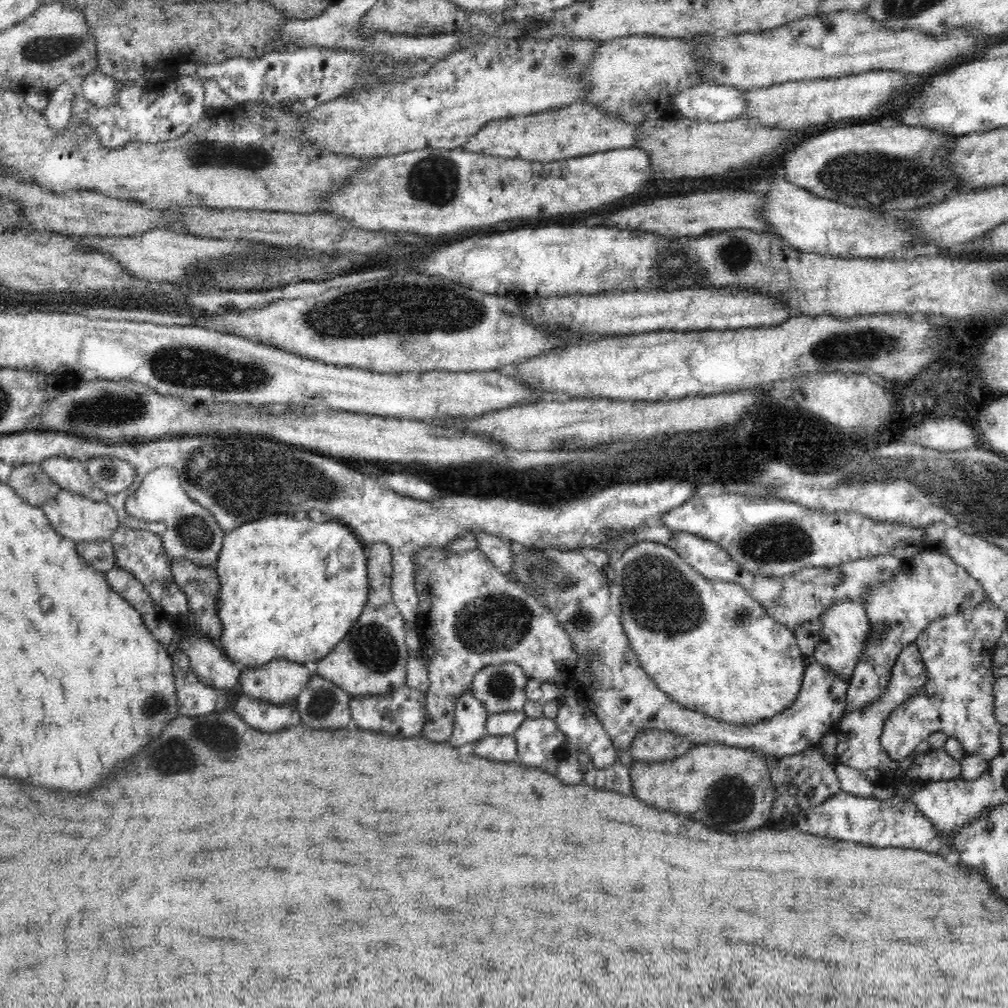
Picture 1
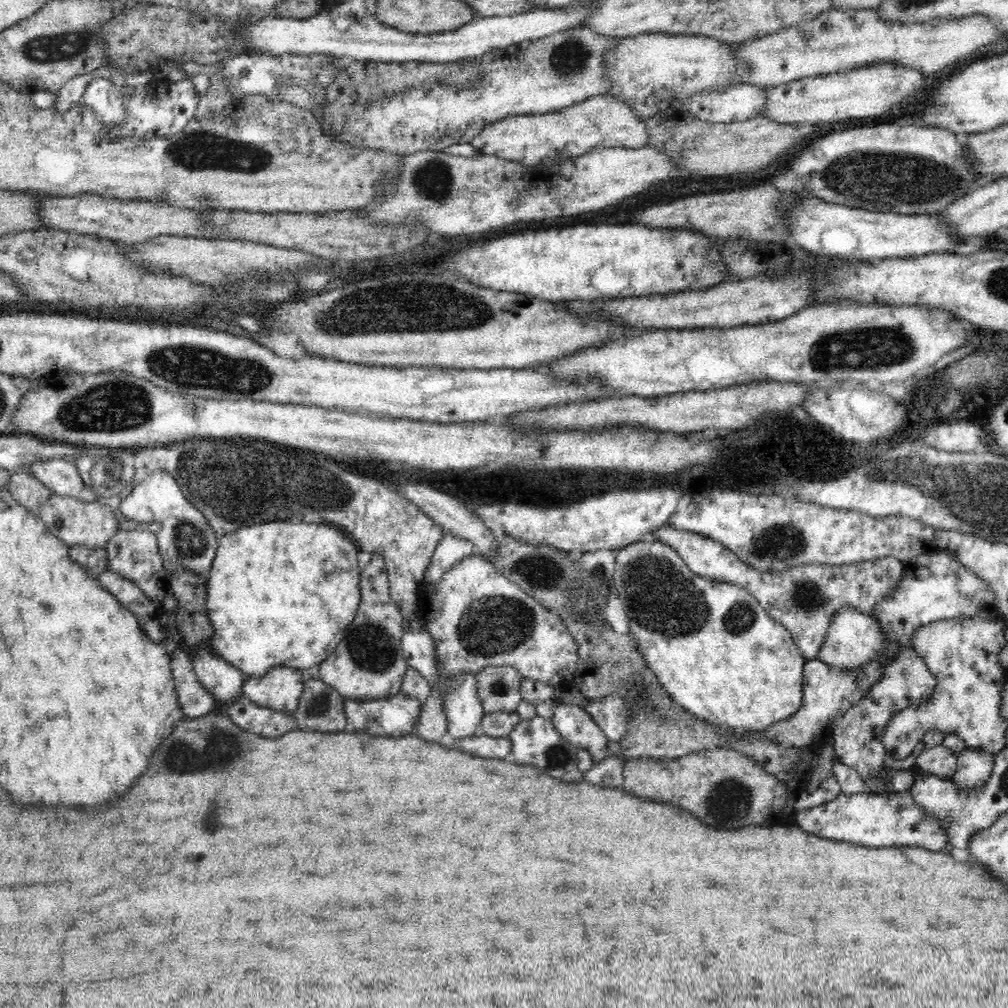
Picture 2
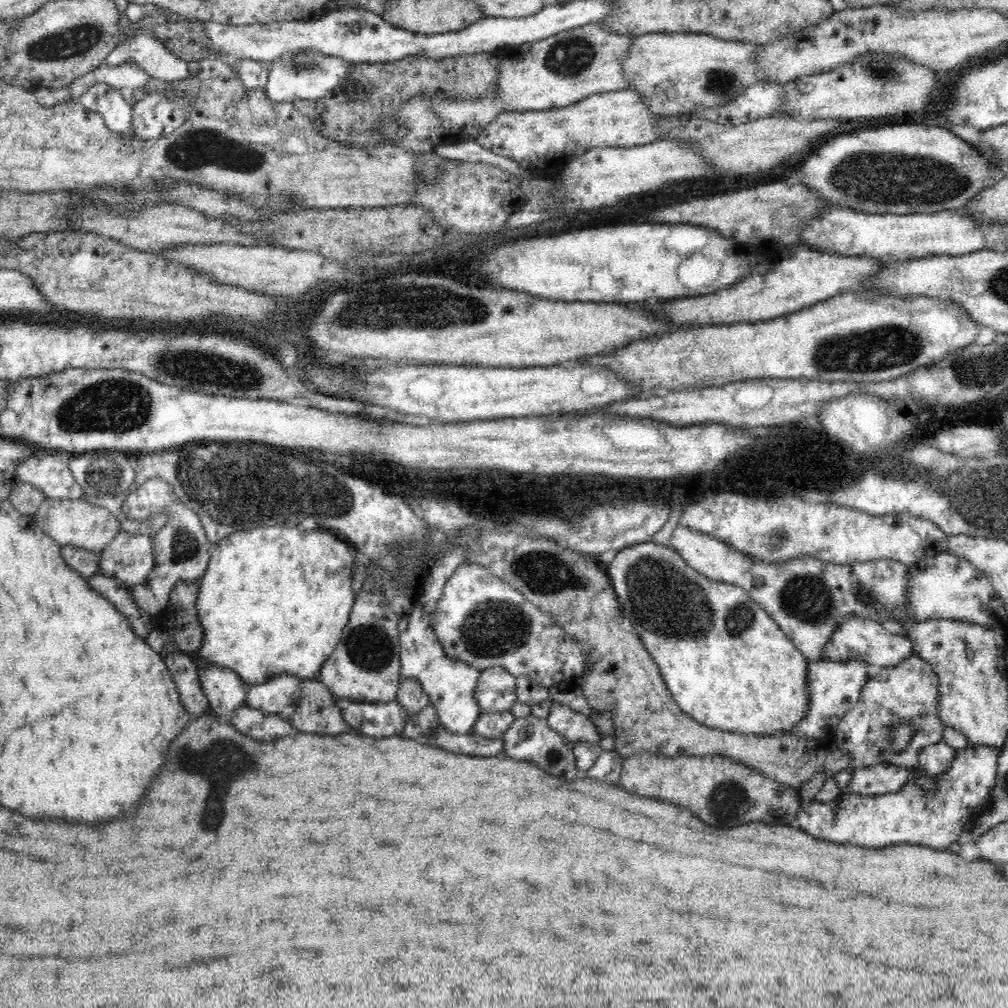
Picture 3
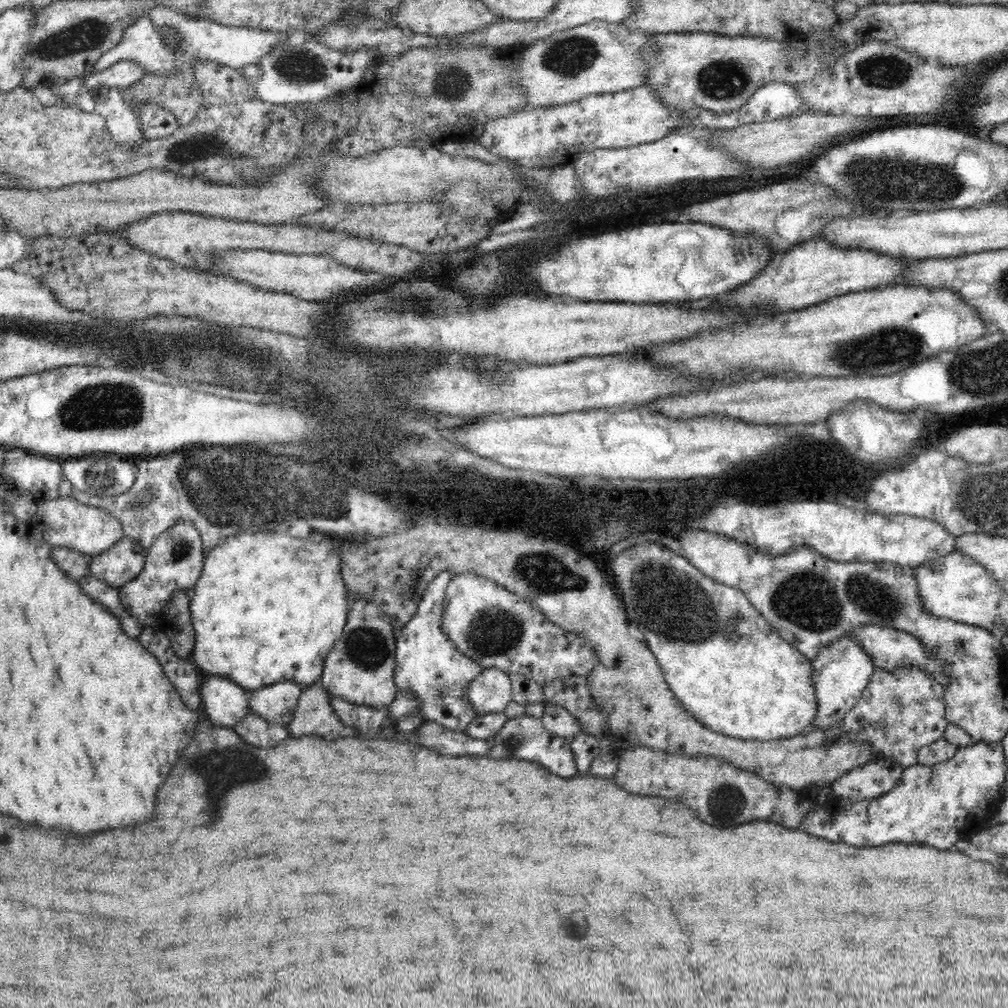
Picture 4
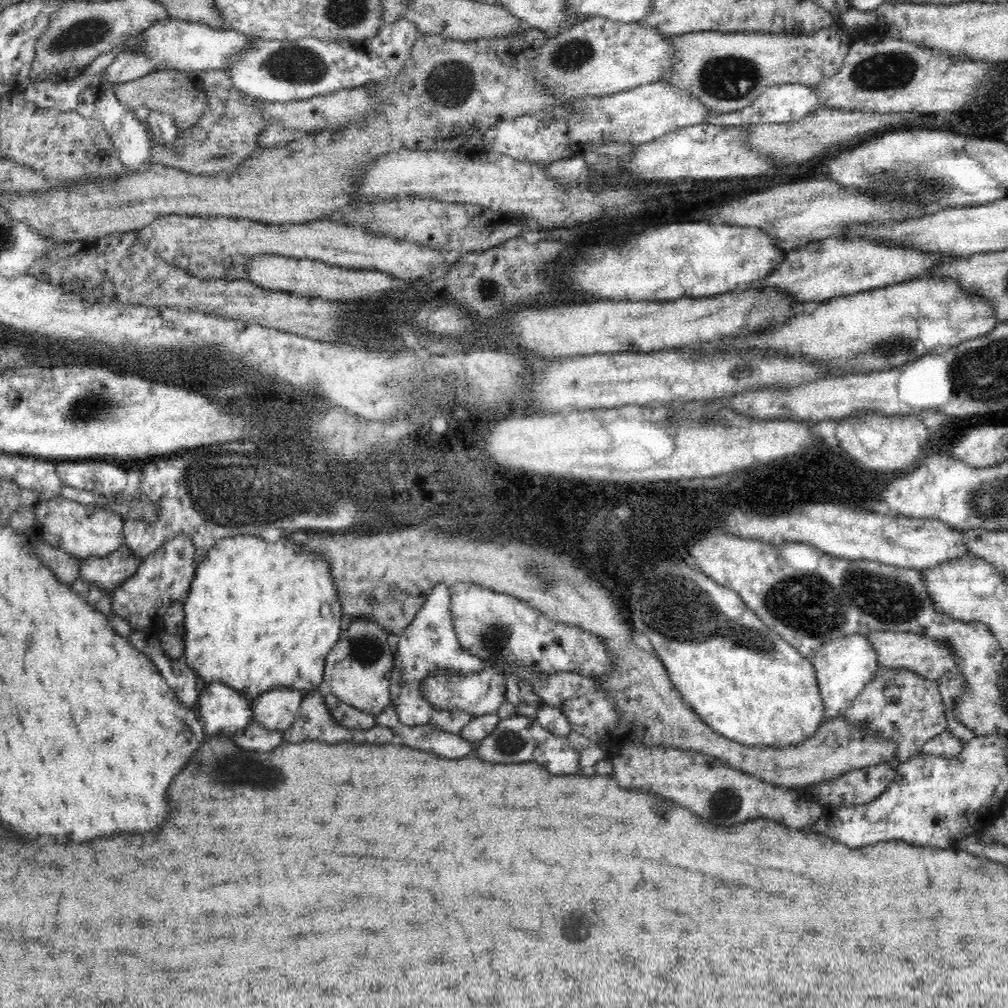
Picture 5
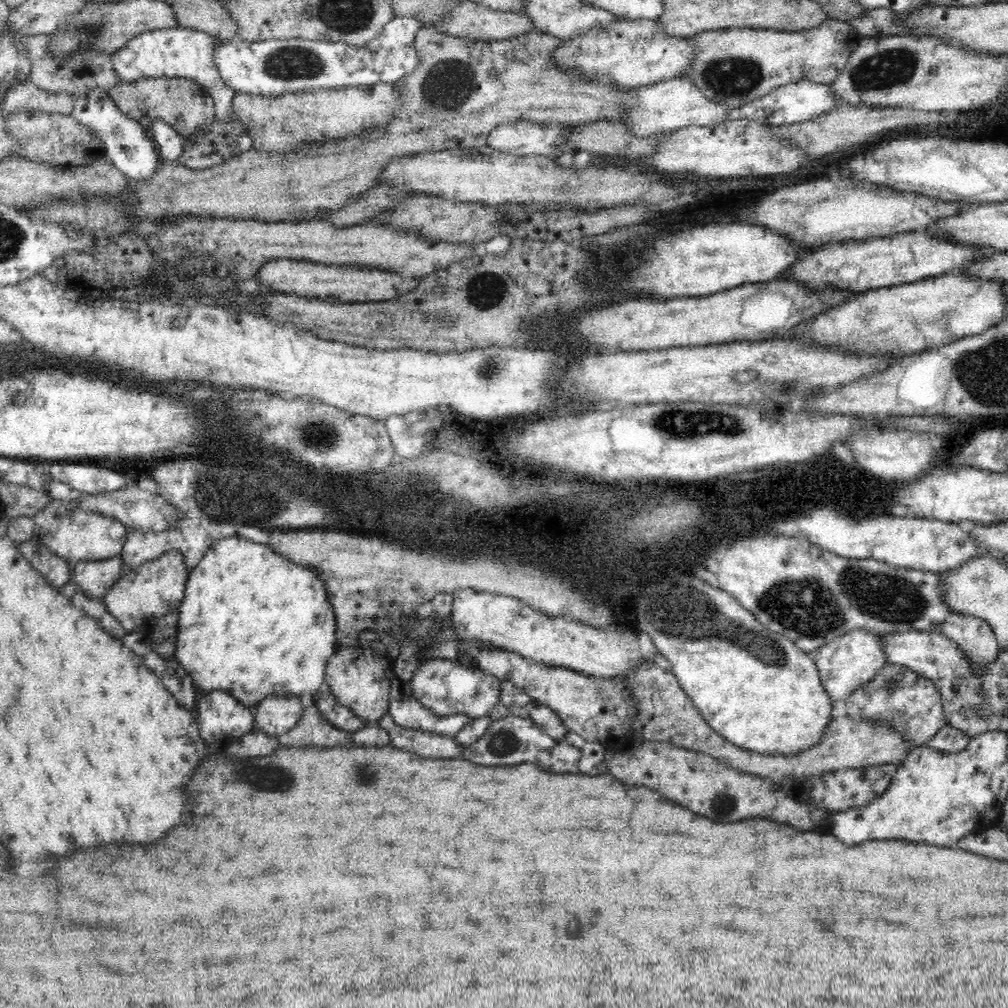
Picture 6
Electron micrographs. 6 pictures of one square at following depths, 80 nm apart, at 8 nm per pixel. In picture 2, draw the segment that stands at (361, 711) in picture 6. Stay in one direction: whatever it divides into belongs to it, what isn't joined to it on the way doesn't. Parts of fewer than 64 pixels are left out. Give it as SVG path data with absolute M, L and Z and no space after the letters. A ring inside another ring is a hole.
M374 555L361 574L360 604L358 610L356 610L354 621L347 627L334 654L329 654L328 658L319 664L320 679L345 699L369 701L372 699L387 699L400 693L403 678L407 671L401 648L401 636L406 630L402 627L404 619L401 609L394 604L389 590L389 576L384 566L384 557Z

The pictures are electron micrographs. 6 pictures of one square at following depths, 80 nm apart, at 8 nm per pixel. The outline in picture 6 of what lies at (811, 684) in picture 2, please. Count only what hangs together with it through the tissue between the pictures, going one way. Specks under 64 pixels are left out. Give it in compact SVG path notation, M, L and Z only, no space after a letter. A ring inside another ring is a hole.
M865 629L848 630L848 633L842 634L840 637L834 638L832 642L825 644L820 650L819 659L815 660L822 686L828 691L831 702L844 700L846 696L852 694L856 688L859 688L864 682L868 682L876 676L876 673L887 663L888 655L886 655L886 640L887 634L878 634L876 631Z

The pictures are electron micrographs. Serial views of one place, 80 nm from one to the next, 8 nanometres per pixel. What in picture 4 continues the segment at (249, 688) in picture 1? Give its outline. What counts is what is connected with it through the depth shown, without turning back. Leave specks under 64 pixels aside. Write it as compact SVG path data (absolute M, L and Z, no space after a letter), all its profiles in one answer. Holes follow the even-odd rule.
M278 682L250 693L249 710L272 724L288 724L296 710L303 687L294 682Z

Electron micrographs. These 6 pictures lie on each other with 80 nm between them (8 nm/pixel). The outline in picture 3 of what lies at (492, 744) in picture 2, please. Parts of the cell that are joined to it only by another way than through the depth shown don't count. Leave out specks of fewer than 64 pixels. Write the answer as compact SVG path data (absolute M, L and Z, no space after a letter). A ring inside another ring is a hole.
M443 725L436 726L436 730L430 736L438 736L436 746L444 748L454 754L472 754L472 756L496 756L502 752L501 738L486 738L474 732L468 734L454 734L443 728Z

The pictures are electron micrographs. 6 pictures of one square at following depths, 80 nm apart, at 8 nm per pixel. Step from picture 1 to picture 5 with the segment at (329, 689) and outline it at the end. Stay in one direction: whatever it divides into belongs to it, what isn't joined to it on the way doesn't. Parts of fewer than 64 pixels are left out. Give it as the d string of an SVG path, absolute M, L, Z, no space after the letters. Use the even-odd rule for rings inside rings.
M325 688L306 693L293 725L282 734L284 742L306 742L306 740L320 740L320 742L328 742L328 744L336 744L336 742L370 742L368 736L374 736L376 742L380 742L380 744L388 744L388 742L395 740L394 731L380 725L377 725L373 730L344 728L340 723L336 722L331 711L328 711L328 707L324 705L324 694Z

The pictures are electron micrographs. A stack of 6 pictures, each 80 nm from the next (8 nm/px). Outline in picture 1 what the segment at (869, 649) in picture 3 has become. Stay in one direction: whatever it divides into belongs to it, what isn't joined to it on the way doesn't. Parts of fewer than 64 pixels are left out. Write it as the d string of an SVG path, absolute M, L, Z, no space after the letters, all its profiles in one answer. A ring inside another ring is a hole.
M842 601L831 606L823 616L820 640L817 641L818 646L816 646L816 652L812 659L822 666L827 666L842 678L851 678L857 662L864 658L864 652L868 648L867 641L872 636L872 625L870 625L865 605Z

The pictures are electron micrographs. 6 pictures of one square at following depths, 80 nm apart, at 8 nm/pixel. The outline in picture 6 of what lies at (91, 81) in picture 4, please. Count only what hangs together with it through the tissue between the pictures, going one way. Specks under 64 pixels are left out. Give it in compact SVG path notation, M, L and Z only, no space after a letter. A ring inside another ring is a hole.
M180 26L148 31L135 36L132 40L126 42L122 48L114 51L112 53L113 66L121 80L128 83L141 78L158 77L178 77L179 79L190 79L197 82L202 90L212 97L215 122L240 125L240 134L235 139L235 144L239 153L249 152L253 149L255 141L242 123L237 124L238 119L234 117L231 107L234 91L225 89L220 73L218 73L218 69L212 61L214 46L219 43L214 37L210 37L206 33Z

